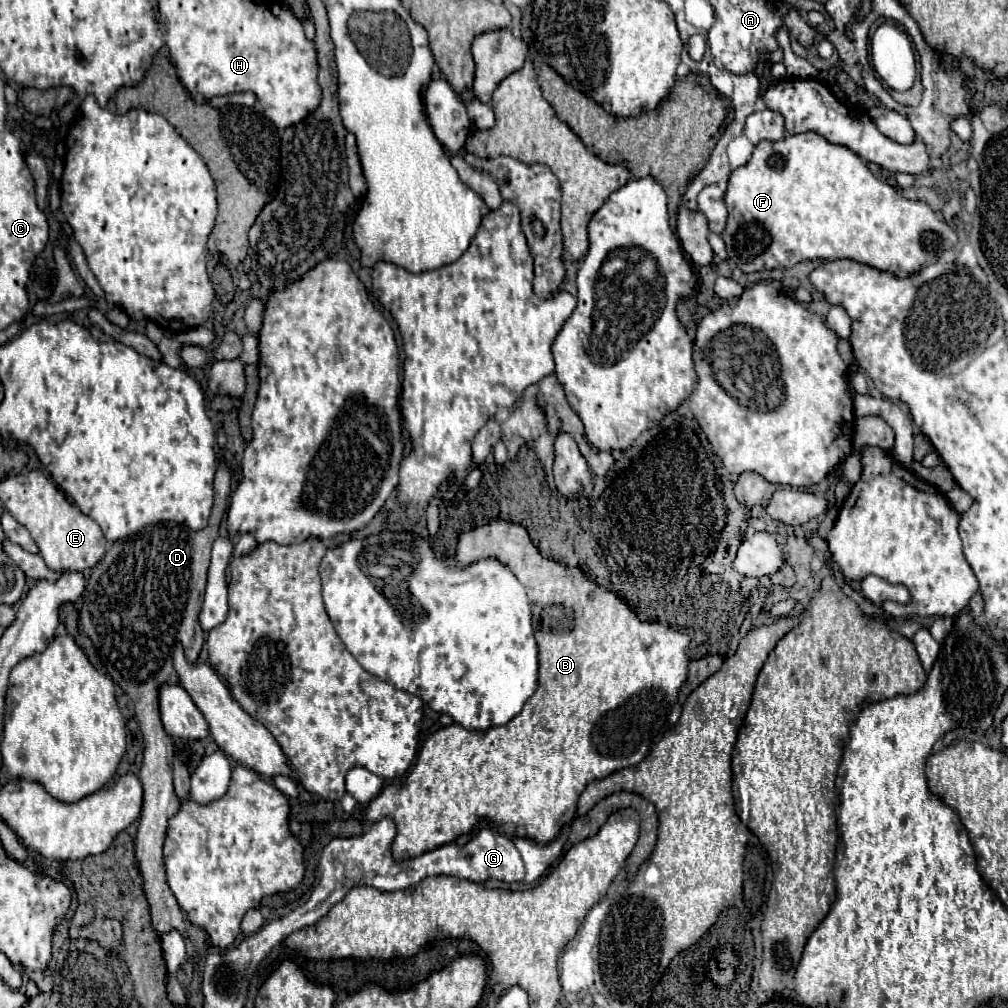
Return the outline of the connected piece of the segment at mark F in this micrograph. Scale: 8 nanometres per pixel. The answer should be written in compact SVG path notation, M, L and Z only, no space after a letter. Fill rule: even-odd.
M812 131L788 135L788 137L780 139L780 141L762 141L762 143L758 143L754 147L754 151L752 151L750 161L744 167L734 169L734 173L730 175L728 191L724 195L724 201L726 201L726 207L728 207L728 223L726 223L724 231L722 231L722 239L726 243L728 259L744 273L764 271L764 269L786 269L786 267L792 267L792 265L796 265L800 261L810 261L810 259L830 259L830 261L834 261L834 259L852 259L852 261L876 267L880 271L888 271L888 273L894 273L898 277L906 277L906 275L912 275L914 271L918 271L926 261L934 263L938 259L940 251L952 249L954 243L956 243L956 233L942 219L938 219L938 215L926 203L910 201L910 199L902 197L886 181L876 179L870 173L870 169L866 167L866 163L854 151L850 151L848 147L842 147L842 145L834 145L834 143L826 141L824 137L812 133Z

